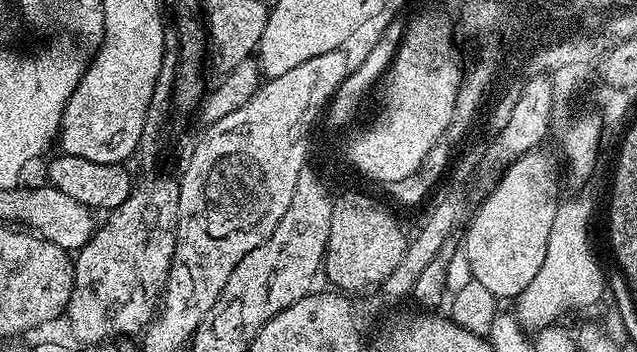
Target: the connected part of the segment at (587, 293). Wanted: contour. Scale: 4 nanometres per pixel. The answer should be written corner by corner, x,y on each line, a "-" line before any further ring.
586,197
563,200
554,215
553,228
550,229
549,244
546,249
546,258
538,269
538,274
526,285
514,300
514,314
522,328
535,333
542,328
553,326
566,311
584,309
596,304
606,293
606,275
592,251
588,233
588,219
592,213
592,203

